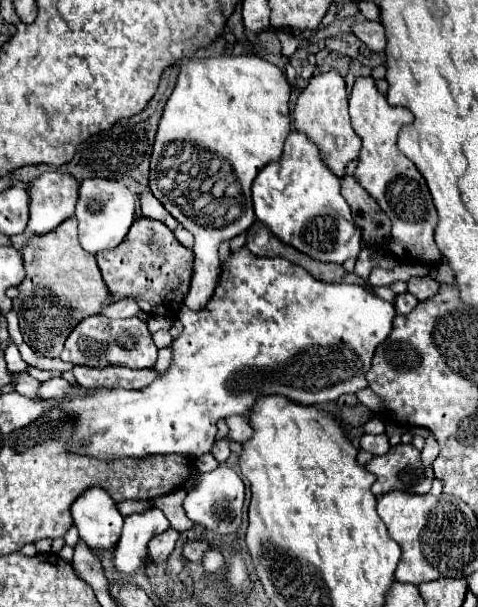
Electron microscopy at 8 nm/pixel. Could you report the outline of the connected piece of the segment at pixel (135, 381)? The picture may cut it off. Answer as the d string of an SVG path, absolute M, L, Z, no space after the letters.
M74 367L78 385L84 387L124 387L142 389L158 375L154 369L128 369L128 367Z

